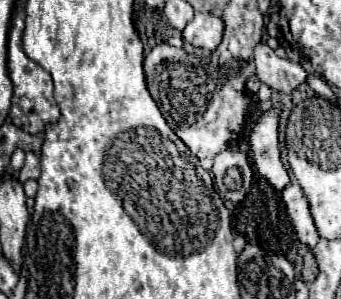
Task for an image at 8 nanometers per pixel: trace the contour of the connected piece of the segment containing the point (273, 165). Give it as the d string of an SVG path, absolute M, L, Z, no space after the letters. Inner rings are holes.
M268 109L260 115L252 133L248 135L250 155L254 169L262 175L276 191L284 191L290 185L290 175L280 159L280 111Z

